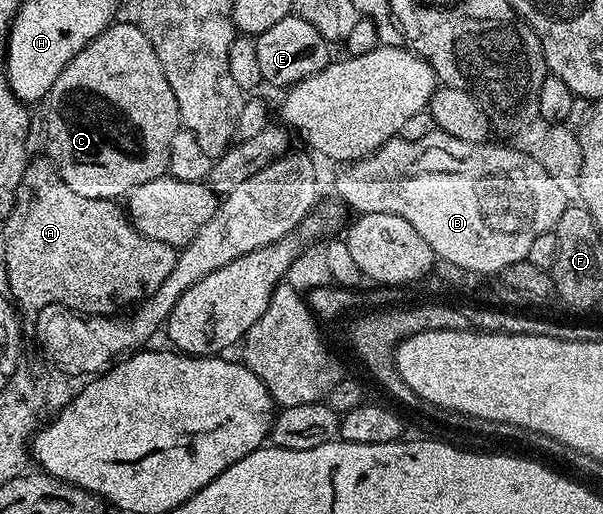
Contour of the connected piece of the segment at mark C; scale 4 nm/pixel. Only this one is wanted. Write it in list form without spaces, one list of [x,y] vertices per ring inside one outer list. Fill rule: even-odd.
[[[121,21],[111,23],[70,60],[68,67],[60,71],[60,79],[52,83],[44,101],[49,160],[53,161],[64,183],[68,183],[72,191],[88,195],[88,199],[118,199],[140,187],[140,183],[167,176],[168,147],[180,127],[176,95],[172,95],[168,79],[164,79],[164,67],[160,67],[160,59],[156,59],[148,35],[144,35],[137,23],[129,25]]]

